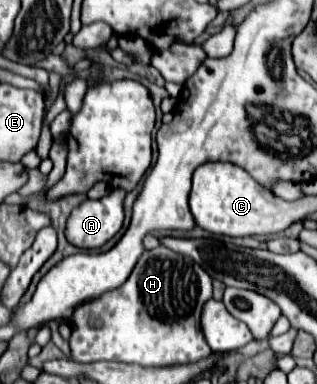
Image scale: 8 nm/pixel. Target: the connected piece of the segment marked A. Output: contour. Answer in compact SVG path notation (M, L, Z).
M112 189L102 199L86 199L72 209L66 237L80 249L98 249L112 239L124 223L124 189Z

